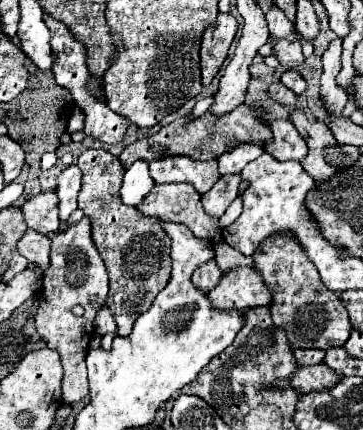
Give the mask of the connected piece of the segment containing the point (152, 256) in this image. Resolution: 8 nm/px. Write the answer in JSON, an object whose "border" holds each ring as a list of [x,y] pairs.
{"border":[[[83,150],[77,166],[83,172],[83,186],[79,192],[79,208],[91,218],[93,242],[109,272],[107,306],[117,322],[117,334],[127,336],[133,322],[141,316],[165,288],[171,276],[171,238],[167,236],[159,218],[139,214],[137,208],[125,206],[119,198],[125,168],[119,158],[105,150]]]}

